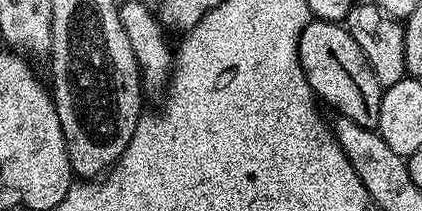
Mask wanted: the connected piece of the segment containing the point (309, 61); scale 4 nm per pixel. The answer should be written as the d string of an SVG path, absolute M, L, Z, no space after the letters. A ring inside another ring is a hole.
M318 20L308 22L299 37L299 59L316 99L327 101L336 115L361 124L361 128L378 127L384 87L380 86L377 76L373 76L365 52L357 48L357 40L353 40L346 25Z

